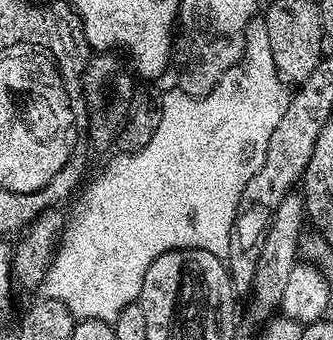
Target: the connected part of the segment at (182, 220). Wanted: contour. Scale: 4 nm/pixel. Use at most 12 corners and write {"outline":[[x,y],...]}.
{"outline":[[265,17],[86,190],[40,281],[113,324],[169,250],[229,255],[291,91]]}

